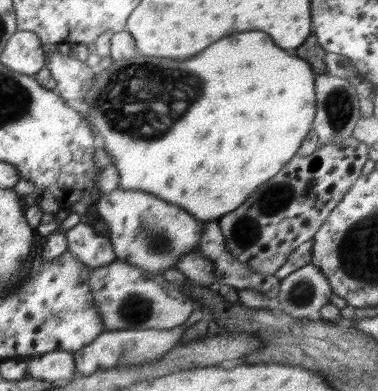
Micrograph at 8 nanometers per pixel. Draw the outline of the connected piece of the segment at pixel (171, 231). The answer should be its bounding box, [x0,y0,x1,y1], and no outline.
[96,189,206,275]

